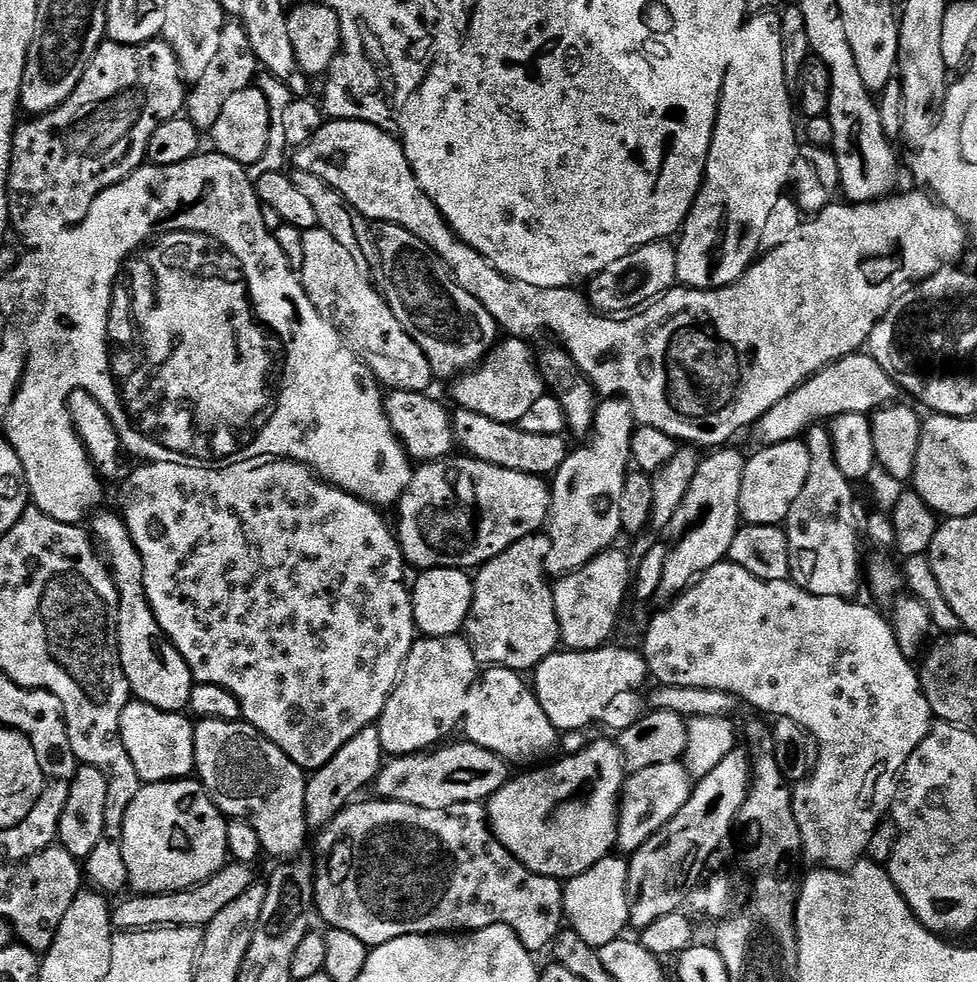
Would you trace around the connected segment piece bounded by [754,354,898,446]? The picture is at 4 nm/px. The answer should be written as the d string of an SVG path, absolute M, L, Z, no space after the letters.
M853 354L826 365L821 372L816 372L810 379L798 385L793 392L786 394L786 398L782 398L782 402L778 402L778 406L766 410L766 414L762 414L762 418L756 421L754 433L756 432L757 438L761 440L759 443L764 446L781 444L787 440L798 440L807 433L809 428L819 425L821 422L831 421L834 416L871 414L876 409L893 403L897 399L896 395L898 395L896 382L890 378L890 374L886 374L886 370L882 370L882 366L878 366L878 362L874 362L872 356Z

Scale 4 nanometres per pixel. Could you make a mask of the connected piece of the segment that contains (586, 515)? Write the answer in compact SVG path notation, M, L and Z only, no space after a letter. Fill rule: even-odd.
M623 398L601 399L596 406L596 423L594 425L594 431L591 433L590 439L587 442L584 442L589 442L589 444L584 444L581 448L573 447L568 453L566 462L562 462L560 469L551 477L550 491L552 493L552 507L548 513L548 525L546 532L552 541L552 548L548 552L548 563L546 567L553 577L559 578L567 576L570 572L577 572L577 570L579 570L582 566L586 566L586 562L593 560L599 552L607 552L609 548L613 547L613 545L617 543L616 539L618 539L619 536L622 536L622 486L624 485L624 479L629 474L630 461L634 456L634 433L637 427L636 415L632 413L632 407L628 404L627 400Z

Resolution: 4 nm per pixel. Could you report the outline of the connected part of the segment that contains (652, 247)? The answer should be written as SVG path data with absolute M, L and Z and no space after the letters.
M657 242L634 249L626 258L618 258L614 266L606 266L606 270L591 277L586 295L597 313L628 314L653 303L676 283L676 249L671 243Z

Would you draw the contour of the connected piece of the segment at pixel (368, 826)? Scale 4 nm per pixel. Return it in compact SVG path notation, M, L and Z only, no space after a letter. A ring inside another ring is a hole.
M361 799L359 802L349 804L348 816L344 816L344 820L334 818L336 832L340 832L340 840L344 840L344 844L360 844L360 824L364 824L364 916L352 916L350 934L362 938L364 944L375 946L386 942L394 942L394 938L402 938L403 936L427 936L429 934L452 934L455 932L467 934L477 932L480 928L486 926L505 924L510 926L510 930L514 930L514 934L518 934L522 946L526 946L526 950L530 953L539 954L543 948L545 951L551 945L552 939L560 933L560 929L566 920L564 890L561 881L534 874L529 868L522 866L522 862L518 862L512 857L510 850L506 850L506 846L502 846L502 842L498 842L498 838L492 833L492 825L488 823L488 814L483 803L452 804L449 808L443 808L442 810L426 810L413 804L403 804L397 800L371 799Z

